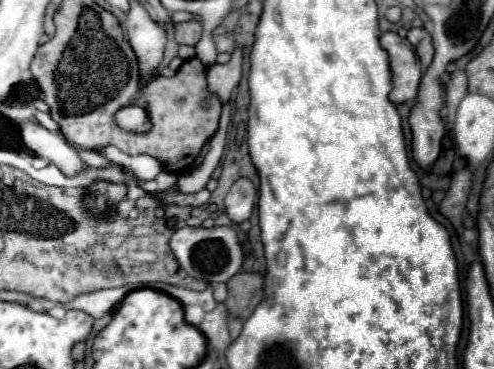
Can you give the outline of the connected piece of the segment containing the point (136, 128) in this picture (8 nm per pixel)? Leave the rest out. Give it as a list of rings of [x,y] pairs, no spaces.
[[[129,105],[127,109],[121,109],[115,115],[115,123],[121,129],[133,131],[133,133],[145,133],[151,127],[149,117],[147,117],[147,111],[143,107],[139,107],[139,105]]]

